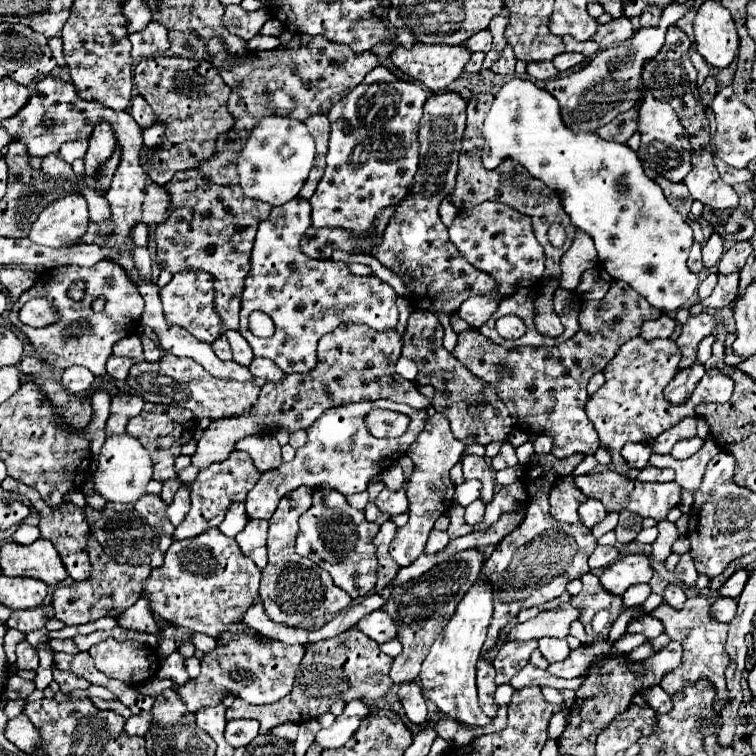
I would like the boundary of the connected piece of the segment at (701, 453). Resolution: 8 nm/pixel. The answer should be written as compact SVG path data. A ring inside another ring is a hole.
M707 439L703 443L703 447L689 459L685 461L677 461L673 459L671 455L657 455L653 453L651 459L649 459L649 465L655 465L655 467L671 467L677 477L675 481L689 493L695 493L699 487L701 487L701 481L703 481L703 473L705 473L705 467L707 463L719 453L719 445L713 441L713 439Z

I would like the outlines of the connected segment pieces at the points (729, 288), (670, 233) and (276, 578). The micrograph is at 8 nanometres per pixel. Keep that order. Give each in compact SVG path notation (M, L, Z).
M731 273L727 277L725 275L719 275L719 283L713 289L713 293L705 301L693 305L690 308L690 314L698 315L703 309L707 309L707 307L719 309L719 307L731 305L733 299L735 299L735 295L737 295L737 289L739 289L739 273Z
M521 77L507 81L495 95L493 107L483 123L483 137L483 165L487 169L495 169L505 157L511 157L521 163L535 179L553 189L561 197L563 209L567 211L573 225L593 237L595 249L599 253L599 263L613 279L629 283L639 295L643 295L653 307L663 313L677 311L695 293L699 275L691 273L687 267L689 249L693 245L693 229L667 203L661 187L643 173L641 161L631 147L601 139L593 131L571 131L561 119L557 99L549 91L537 87L533 81Z
M297 487L295 491L289 491L279 501L279 507L275 509L269 521L269 537L267 537L269 563L263 569L259 593L267 617L275 623L285 623L289 627L295 627L305 619L319 619L325 615L339 613L351 605L351 597L333 583L327 571L323 571L319 565L295 553L297 521L309 509L311 493L313 491L309 487Z

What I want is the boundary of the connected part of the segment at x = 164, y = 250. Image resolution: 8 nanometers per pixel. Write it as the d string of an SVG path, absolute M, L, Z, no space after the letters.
M183 171L175 175L167 185L169 193L169 217L157 225L157 263L169 273L181 273L189 269L201 269L213 275L215 311L227 329L239 327L239 309L245 277L251 269L251 249L257 233L257 225L267 219L271 205L247 199L239 185L219 187L211 185L199 175L199 171Z

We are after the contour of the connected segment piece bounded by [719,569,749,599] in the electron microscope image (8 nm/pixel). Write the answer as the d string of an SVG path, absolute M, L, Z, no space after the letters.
M739 569L739 571L735 571L729 579L727 579L727 583L719 589L719 595L723 595L723 597L739 597L741 595L741 591L743 591L743 587L745 587L745 583L747 583L747 577L749 577L749 573L745 571L745 569Z

